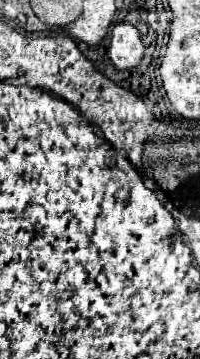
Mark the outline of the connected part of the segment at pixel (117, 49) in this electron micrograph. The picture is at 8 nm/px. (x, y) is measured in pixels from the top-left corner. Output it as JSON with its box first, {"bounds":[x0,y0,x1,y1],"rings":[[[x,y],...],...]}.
{"bounds":[109,22,145,70],"rings":[[[127,22],[115,24],[111,30],[109,58],[119,70],[129,70],[141,62],[145,52],[145,44],[139,36],[139,30]]]}

